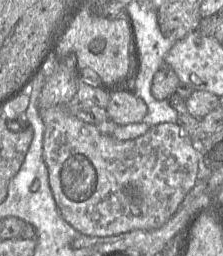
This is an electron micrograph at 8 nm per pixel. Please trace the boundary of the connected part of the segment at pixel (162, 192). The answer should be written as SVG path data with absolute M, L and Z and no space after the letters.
M64 106L40 108L39 115L44 123L44 161L48 169L49 185L59 209L59 213L68 224L83 235L104 237L118 235L132 230L158 229L174 215L186 195L198 183L198 142L194 142L177 123L161 123L156 126L151 126L144 135L136 139L122 141L115 139L112 136L114 129L118 126L113 121L104 122L95 126L73 116L64 108Z

